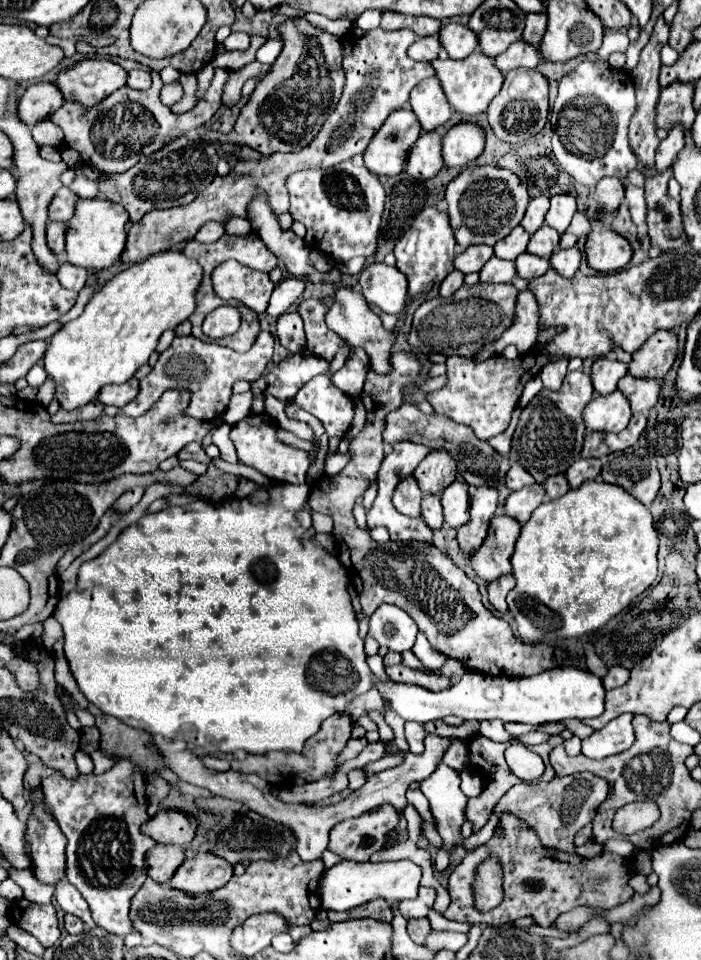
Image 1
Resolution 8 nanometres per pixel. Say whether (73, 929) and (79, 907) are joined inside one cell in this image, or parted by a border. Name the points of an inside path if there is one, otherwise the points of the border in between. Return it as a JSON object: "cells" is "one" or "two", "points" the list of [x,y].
{"cells":"two","points":[[66,914],[75,915],[78,919],[81,919],[84,922],[86,931]]}

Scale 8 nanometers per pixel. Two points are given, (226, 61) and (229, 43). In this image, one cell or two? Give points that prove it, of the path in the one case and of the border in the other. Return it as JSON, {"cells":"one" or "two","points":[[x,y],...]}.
{"cells":"two","points":[[225,52],[246,50],[250,46],[251,36]]}

